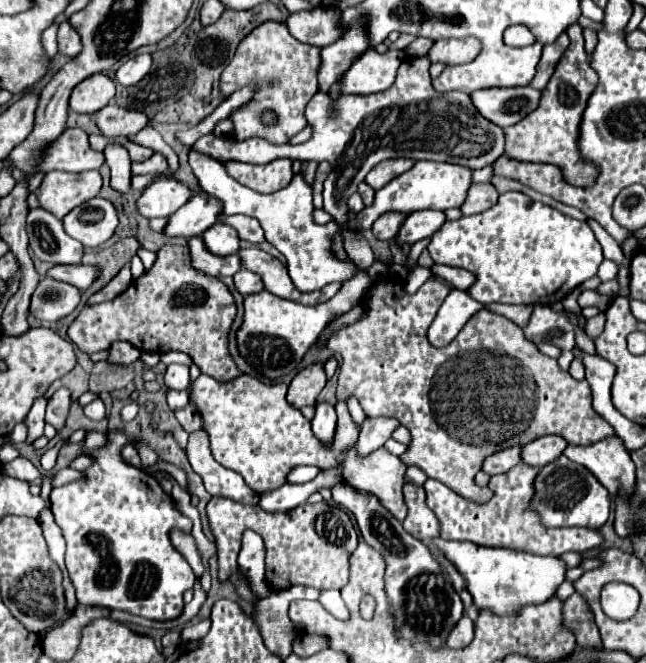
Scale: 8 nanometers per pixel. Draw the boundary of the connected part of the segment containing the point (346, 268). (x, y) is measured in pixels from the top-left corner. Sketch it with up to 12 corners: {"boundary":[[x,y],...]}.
{"boundary":[[195,149],[189,165],[223,215],[255,217],[303,293],[359,271],[335,259],[301,173],[269,195]]}

